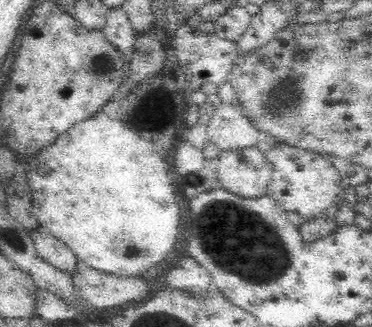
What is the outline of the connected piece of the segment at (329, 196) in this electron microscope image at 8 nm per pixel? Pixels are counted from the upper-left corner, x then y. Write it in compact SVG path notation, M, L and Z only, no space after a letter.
M272 141L272 148L267 150L267 159L272 163L272 180L269 195L286 211L296 212L305 219L321 215L337 200L340 175L326 154L290 146L281 141Z

